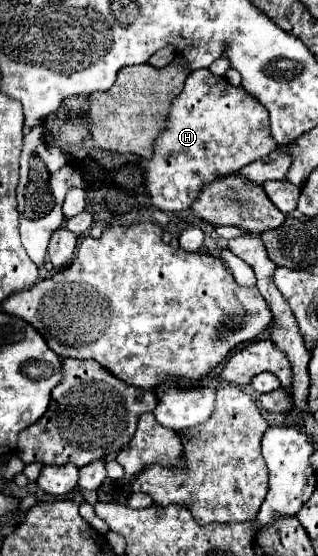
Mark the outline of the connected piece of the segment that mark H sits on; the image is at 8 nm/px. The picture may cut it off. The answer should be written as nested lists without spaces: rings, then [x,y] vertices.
[[[196,69],[188,75],[184,91],[174,99],[168,127],[158,137],[154,157],[148,163],[146,185],[152,203],[160,211],[172,213],[190,209],[204,185],[240,171],[244,165],[270,155],[276,147],[266,107],[242,87],[230,85],[226,77],[214,77],[208,69]]]

